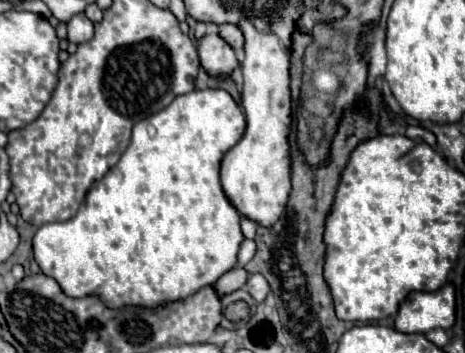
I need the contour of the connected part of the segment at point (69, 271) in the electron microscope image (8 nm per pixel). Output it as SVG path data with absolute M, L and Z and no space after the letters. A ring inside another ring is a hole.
M192 90L190 94L176 96L172 100L172 104L166 106L162 112L158 112L154 116L148 116L146 120L140 120L138 124L134 124L132 140L130 140L126 152L120 156L118 164L112 166L104 174L104 178L96 180L90 186L84 202L78 208L78 214L74 218L66 220L66 222L44 224L34 234L32 250L34 250L34 260L38 262L40 270L46 276L52 276L66 296L70 296L70 298L84 298L88 294L98 294L108 308L122 308L122 306L158 308L158 306L164 306L164 304L170 304L170 302L176 302L176 300L186 300L192 294L196 294L200 288L216 284L216 280L224 272L228 272L228 270L232 270L236 266L236 262L238 262L238 248L240 248L240 244L244 240L242 230L240 230L240 212L228 200L228 196L224 194L224 190L220 186L220 162L222 162L222 156L242 138L244 128L246 128L244 114L242 114L238 104L232 100L232 96L226 90Z

